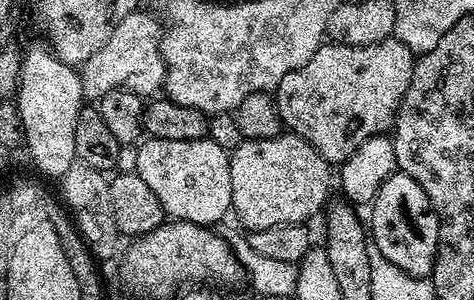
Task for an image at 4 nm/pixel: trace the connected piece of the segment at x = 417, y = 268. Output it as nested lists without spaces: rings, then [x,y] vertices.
[[[402,173],[390,175],[381,185],[374,203],[370,204],[371,225],[369,223],[369,239],[373,244],[374,250],[379,250],[378,258],[384,263],[397,265],[405,273],[409,273],[418,279],[425,279],[430,276],[435,267],[435,254],[439,244],[439,215],[433,209],[429,197],[425,197],[425,189],[413,181],[413,177]]]

